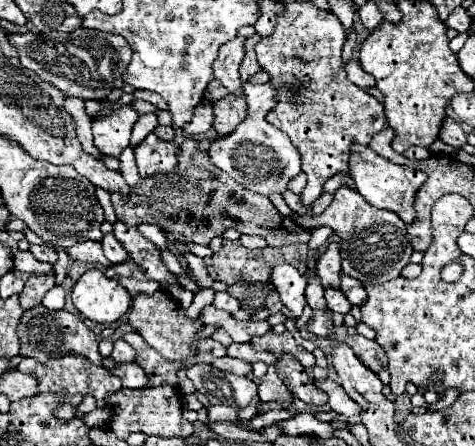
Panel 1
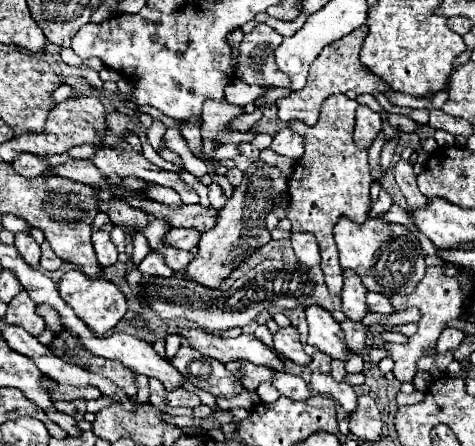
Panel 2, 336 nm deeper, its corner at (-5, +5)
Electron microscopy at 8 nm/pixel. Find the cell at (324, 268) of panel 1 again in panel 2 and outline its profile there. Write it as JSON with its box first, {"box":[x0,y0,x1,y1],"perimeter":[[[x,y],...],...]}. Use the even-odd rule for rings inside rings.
{"box":[342,270,368,322],"perimeter":[[[344,270],[344,288],[342,288],[342,312],[348,316],[352,322],[360,322],[364,314],[368,312],[366,308],[366,288],[360,282],[360,276],[354,272]]]}

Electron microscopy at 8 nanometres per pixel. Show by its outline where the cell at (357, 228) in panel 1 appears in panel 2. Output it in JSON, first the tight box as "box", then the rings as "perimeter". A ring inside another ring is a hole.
{"box":[334,216,426,296],"perimeter":[[[342,216],[336,222],[334,238],[340,252],[340,266],[354,270],[370,292],[384,296],[410,294],[412,288],[424,278],[426,264],[418,238],[402,224],[392,224],[382,218],[368,216],[364,224],[356,224]]]}

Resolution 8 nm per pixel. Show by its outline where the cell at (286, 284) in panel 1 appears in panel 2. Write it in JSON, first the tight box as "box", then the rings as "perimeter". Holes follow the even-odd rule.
{"box":[304,304,348,360],"perimeter":[[[310,304],[308,308],[304,308],[304,312],[310,326],[308,344],[316,346],[332,358],[346,360],[348,348],[344,346],[344,332],[340,324],[332,318],[332,314],[328,314],[328,310],[320,308],[318,304]]]}

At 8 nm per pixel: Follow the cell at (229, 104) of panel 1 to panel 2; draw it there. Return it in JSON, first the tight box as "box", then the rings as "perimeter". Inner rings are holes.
{"box":[188,160,288,288],"perimeter":[[[254,160],[252,166],[244,172],[244,180],[240,186],[234,188],[232,196],[228,198],[226,206],[220,210],[220,220],[216,226],[202,234],[198,254],[188,266],[188,278],[200,282],[208,288],[218,288],[220,282],[230,276],[230,272],[244,262],[254,250],[262,248],[272,240],[270,232],[266,230],[266,214],[274,206],[274,198],[288,190],[288,178],[282,174],[280,168],[270,166],[262,160]]]}

